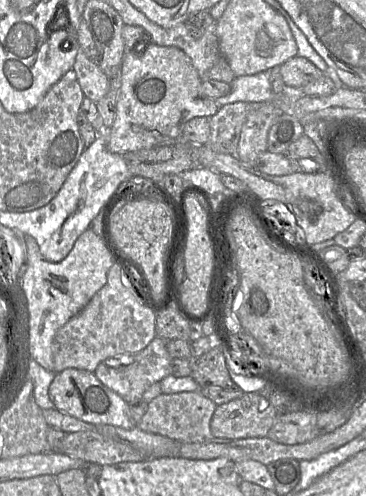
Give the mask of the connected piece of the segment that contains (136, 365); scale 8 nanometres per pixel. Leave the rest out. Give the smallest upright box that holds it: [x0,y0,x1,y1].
[94,336,172,403]

